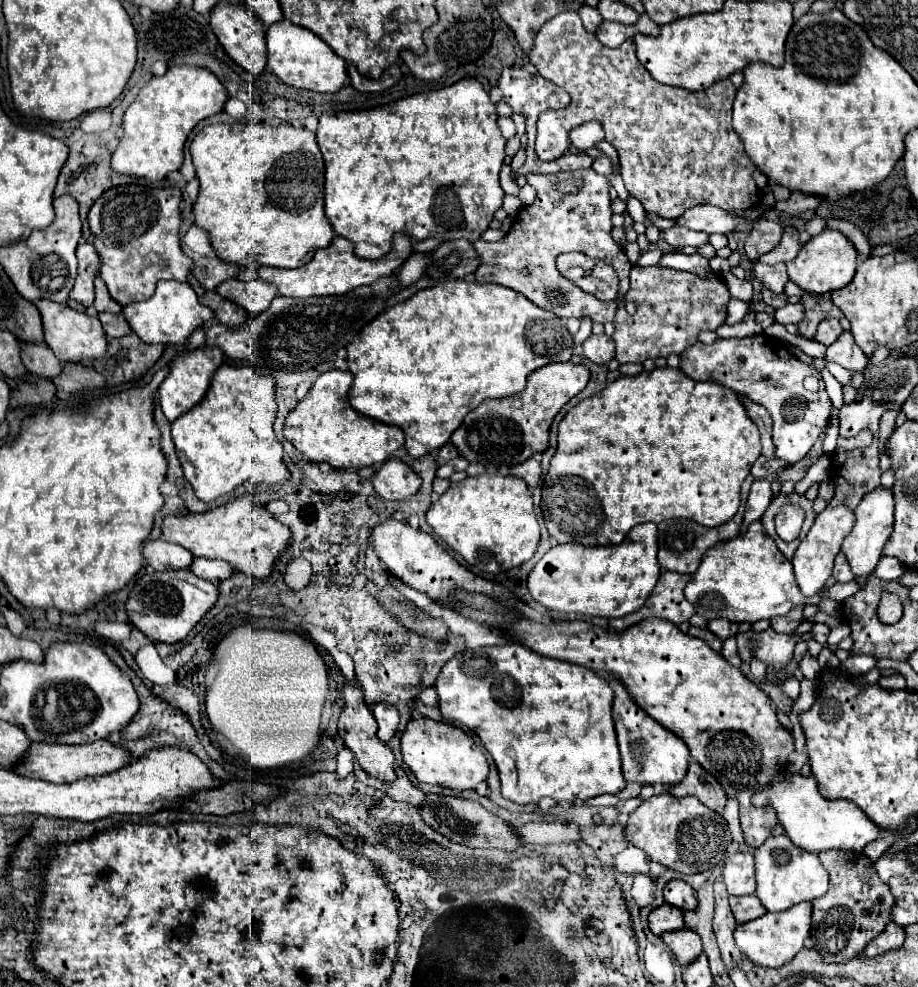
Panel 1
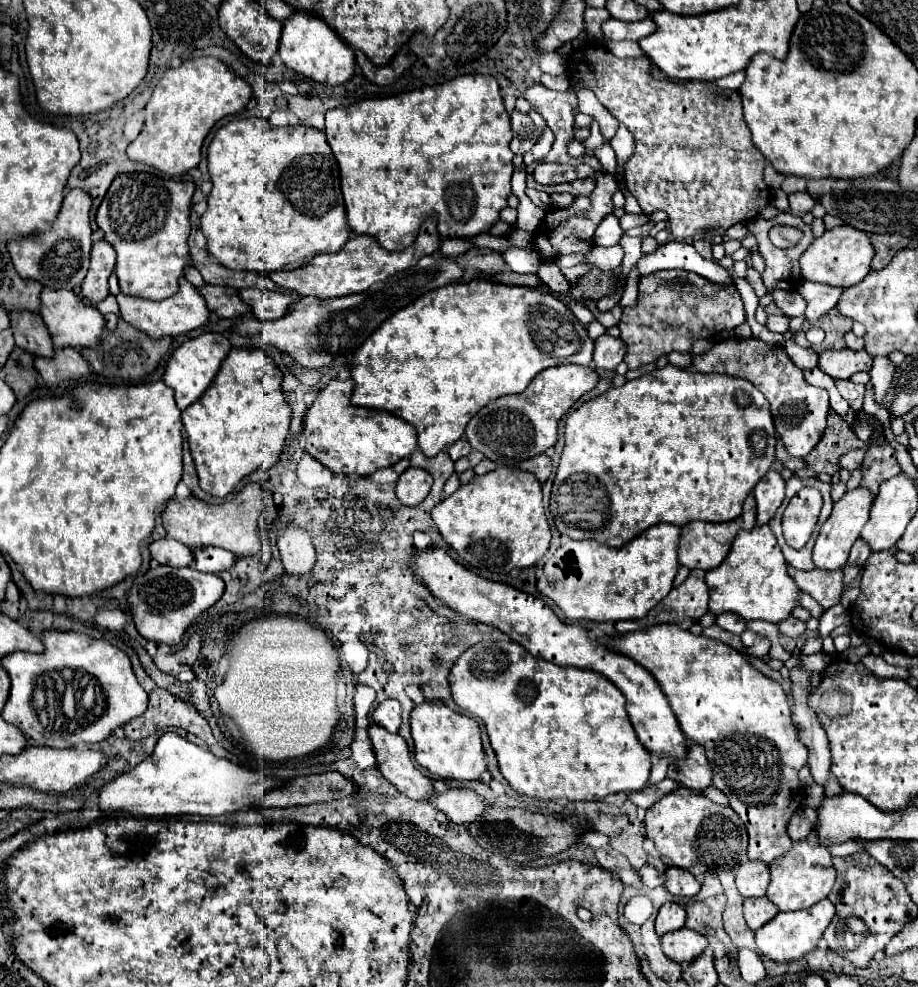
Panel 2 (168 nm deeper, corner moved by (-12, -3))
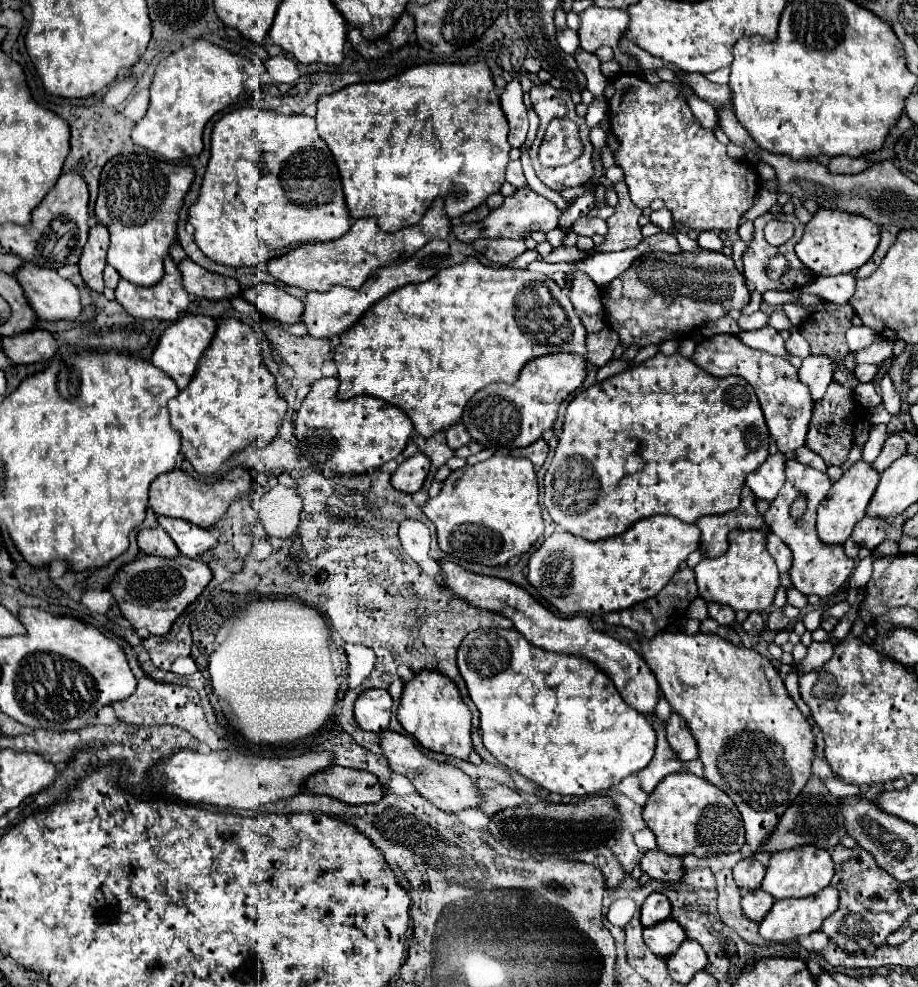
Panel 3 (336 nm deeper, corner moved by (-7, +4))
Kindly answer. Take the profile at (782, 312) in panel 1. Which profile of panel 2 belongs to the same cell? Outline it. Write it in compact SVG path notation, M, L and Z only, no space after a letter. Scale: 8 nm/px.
M774 315L774 317L768 317L766 327L770 331L774 331L774 333L786 333L788 331L788 323L790 323L788 315Z

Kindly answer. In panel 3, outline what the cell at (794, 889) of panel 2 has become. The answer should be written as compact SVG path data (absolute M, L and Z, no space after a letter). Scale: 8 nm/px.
M813 846L783 850L783 852L771 856L761 888L765 892L769 892L775 900L805 898L805 896L817 894L819 890L829 886L833 872L835 872L835 864L831 860L831 854L825 852L825 850L819 850L819 848L813 848Z

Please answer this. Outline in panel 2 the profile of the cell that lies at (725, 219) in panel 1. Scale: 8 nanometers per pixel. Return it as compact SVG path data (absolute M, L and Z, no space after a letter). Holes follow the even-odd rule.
M778 213L774 219L752 219L750 221L750 235L754 235L758 239L758 251L760 255L766 259L766 271L762 273L762 279L764 279L764 285L768 291L772 289L798 289L800 283L802 283L802 273L800 273L800 267L798 267L798 259L800 255L808 249L808 245L814 241L812 237L812 229L810 225L804 225L802 219L798 215L792 215L792 213ZM774 225L790 225L790 227L798 227L802 231L802 239L798 245L794 247L788 247L788 249L780 249L776 245L772 245L772 241L768 239L768 231L774 227Z

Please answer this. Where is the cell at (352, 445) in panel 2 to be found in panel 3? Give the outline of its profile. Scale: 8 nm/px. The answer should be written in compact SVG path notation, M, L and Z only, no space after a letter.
M321 378L301 402L293 420L301 454L317 470L333 470L337 474L365 474L369 468L381 468L385 462L395 460L413 432L407 414L373 396L355 396L343 402L337 398L337 386L337 378Z

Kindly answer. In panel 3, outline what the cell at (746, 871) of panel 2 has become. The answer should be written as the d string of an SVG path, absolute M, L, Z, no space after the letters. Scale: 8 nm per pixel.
M745 858L733 866L733 878L743 890L757 890L763 882L765 866L755 858Z

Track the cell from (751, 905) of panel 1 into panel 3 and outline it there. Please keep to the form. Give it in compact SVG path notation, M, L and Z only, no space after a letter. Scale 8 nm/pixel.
M757 888L755 892L751 892L751 890L743 892L741 906L743 906L743 912L747 914L747 918L751 918L753 922L761 922L773 904L775 904L775 898L767 892L763 892L761 888Z

